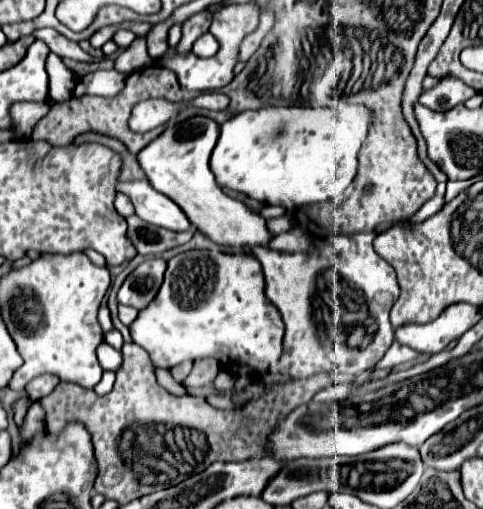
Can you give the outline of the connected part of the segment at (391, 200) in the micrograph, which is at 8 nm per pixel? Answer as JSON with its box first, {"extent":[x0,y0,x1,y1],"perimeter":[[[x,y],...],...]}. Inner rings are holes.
{"extent":[322,83,437,235],"perimeter":[[[381,83],[373,89],[363,89],[359,93],[353,93],[349,101],[375,105],[375,111],[379,113],[375,129],[369,131],[361,151],[359,151],[359,173],[355,181],[349,185],[349,189],[329,201],[322,201],[335,207],[329,215],[331,221],[331,233],[335,235],[355,235],[355,233],[369,233],[375,231],[377,225],[389,223],[389,221],[401,221],[415,215],[423,203],[427,203],[437,189],[437,181],[433,173],[425,167],[425,163],[417,155],[417,141],[415,135],[405,121],[399,103],[381,103]],[[367,185],[373,185],[373,191],[367,193]]]}

